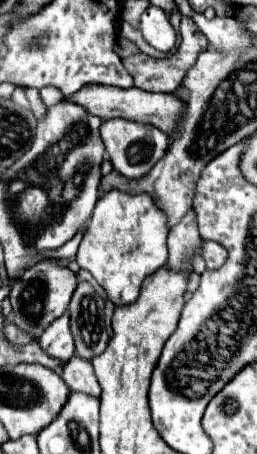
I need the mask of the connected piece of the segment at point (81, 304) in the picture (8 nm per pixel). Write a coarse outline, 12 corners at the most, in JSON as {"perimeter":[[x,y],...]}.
{"perimeter":[[80,281],[68,309],[74,355],[92,361],[108,345],[104,299]]}

